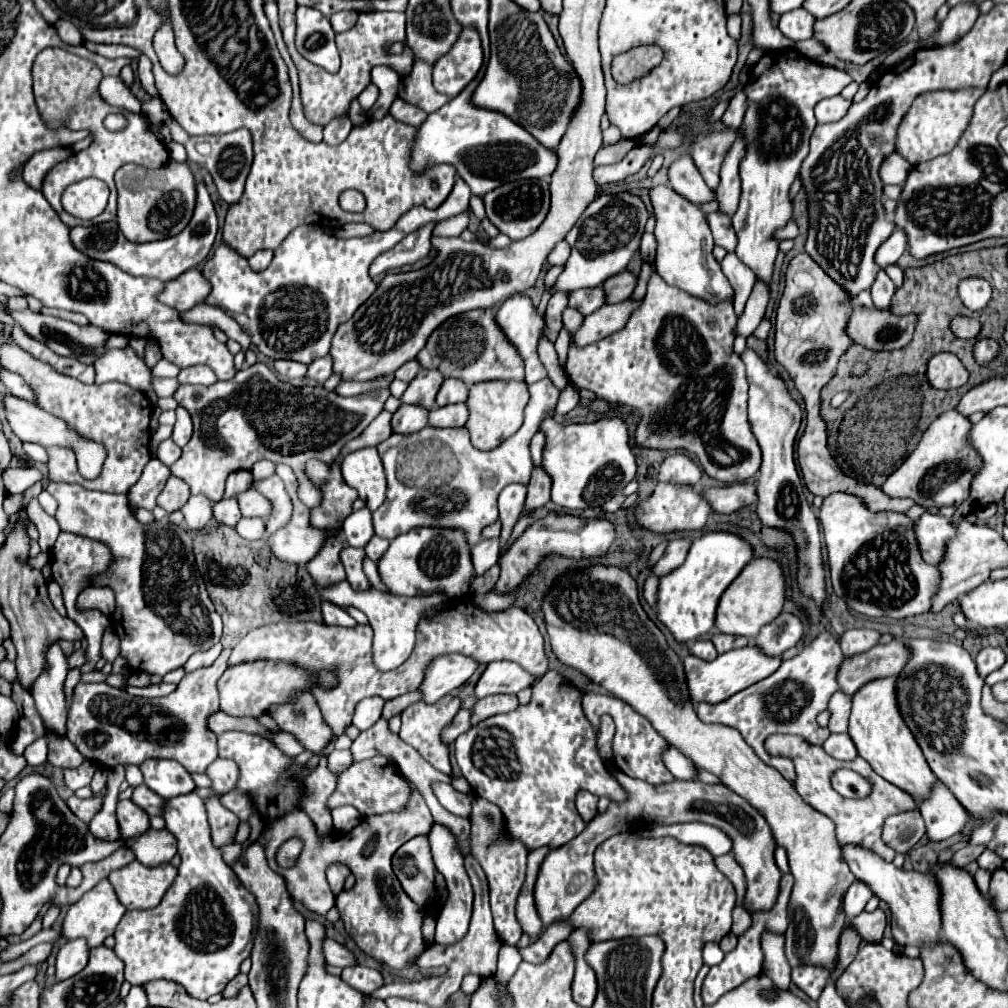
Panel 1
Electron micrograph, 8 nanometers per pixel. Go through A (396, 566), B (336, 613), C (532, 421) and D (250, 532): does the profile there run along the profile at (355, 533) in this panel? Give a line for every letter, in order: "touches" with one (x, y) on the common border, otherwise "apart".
A: apart
B: apart
C: touches (372, 522)
D: apart

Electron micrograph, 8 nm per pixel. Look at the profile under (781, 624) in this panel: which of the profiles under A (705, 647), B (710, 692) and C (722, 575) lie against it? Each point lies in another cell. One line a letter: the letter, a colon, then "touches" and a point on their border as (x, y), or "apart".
A: apart
B: touches (762, 652)
C: apart

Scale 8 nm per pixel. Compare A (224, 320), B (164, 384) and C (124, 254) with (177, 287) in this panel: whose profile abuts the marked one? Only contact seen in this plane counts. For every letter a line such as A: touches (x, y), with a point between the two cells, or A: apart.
A: touches (194, 307)
B: apart
C: touches (182, 273)

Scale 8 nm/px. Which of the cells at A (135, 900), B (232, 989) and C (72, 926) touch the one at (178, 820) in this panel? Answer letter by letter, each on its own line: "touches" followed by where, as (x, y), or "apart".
A: touches (161, 898)
B: touches (228, 981)
C: touches (119, 922)

